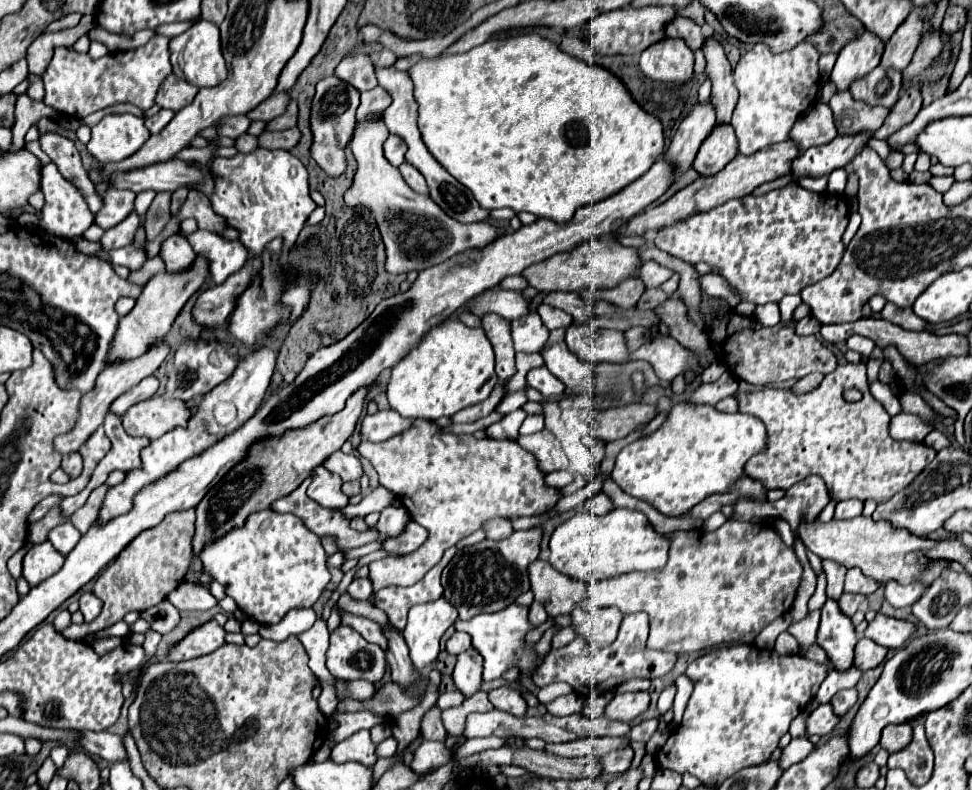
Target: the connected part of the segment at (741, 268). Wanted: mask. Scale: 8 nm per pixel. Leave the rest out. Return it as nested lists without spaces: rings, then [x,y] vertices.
[[[791,183],[783,189],[769,191],[761,197],[747,195],[741,199],[731,199],[725,205],[711,209],[709,213],[697,213],[681,223],[659,229],[655,245],[691,265],[705,261],[715,273],[727,279],[729,287],[741,301],[763,305],[769,301],[777,303],[789,293],[801,293],[801,289],[805,289],[807,285],[813,285],[831,275],[845,251],[841,235],[845,233],[847,221],[849,221],[847,195],[813,193]]]

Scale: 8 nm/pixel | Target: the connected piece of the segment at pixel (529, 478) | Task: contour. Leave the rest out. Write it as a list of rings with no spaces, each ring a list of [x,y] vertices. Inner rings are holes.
[[[415,419],[411,429],[381,443],[361,441],[359,455],[369,457],[379,473],[379,483],[391,489],[409,511],[411,519],[429,529],[427,541],[409,555],[379,559],[369,565],[375,591],[389,585],[417,583],[445,549],[475,533],[493,517],[525,517],[549,511],[561,497],[543,481],[543,473],[533,461],[533,453],[521,449],[517,441],[475,439],[473,435],[443,433],[435,423]]]

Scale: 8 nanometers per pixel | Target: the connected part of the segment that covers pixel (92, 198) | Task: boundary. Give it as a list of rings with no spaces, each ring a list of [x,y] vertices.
[[[53,131],[41,133],[39,135],[39,143],[41,143],[41,149],[59,167],[61,175],[65,175],[69,181],[73,181],[81,189],[89,209],[93,213],[97,213],[101,209],[101,197],[95,193],[95,187],[93,187],[87,171],[83,169],[81,155],[75,149],[75,143],[69,141],[67,137],[59,135],[59,133],[53,133]]]

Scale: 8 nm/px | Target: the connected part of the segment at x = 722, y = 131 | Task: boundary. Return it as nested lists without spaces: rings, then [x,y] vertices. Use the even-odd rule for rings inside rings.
[[[719,123],[713,127],[713,133],[703,141],[693,167],[699,175],[719,173],[731,159],[737,157],[737,135],[729,123]]]

